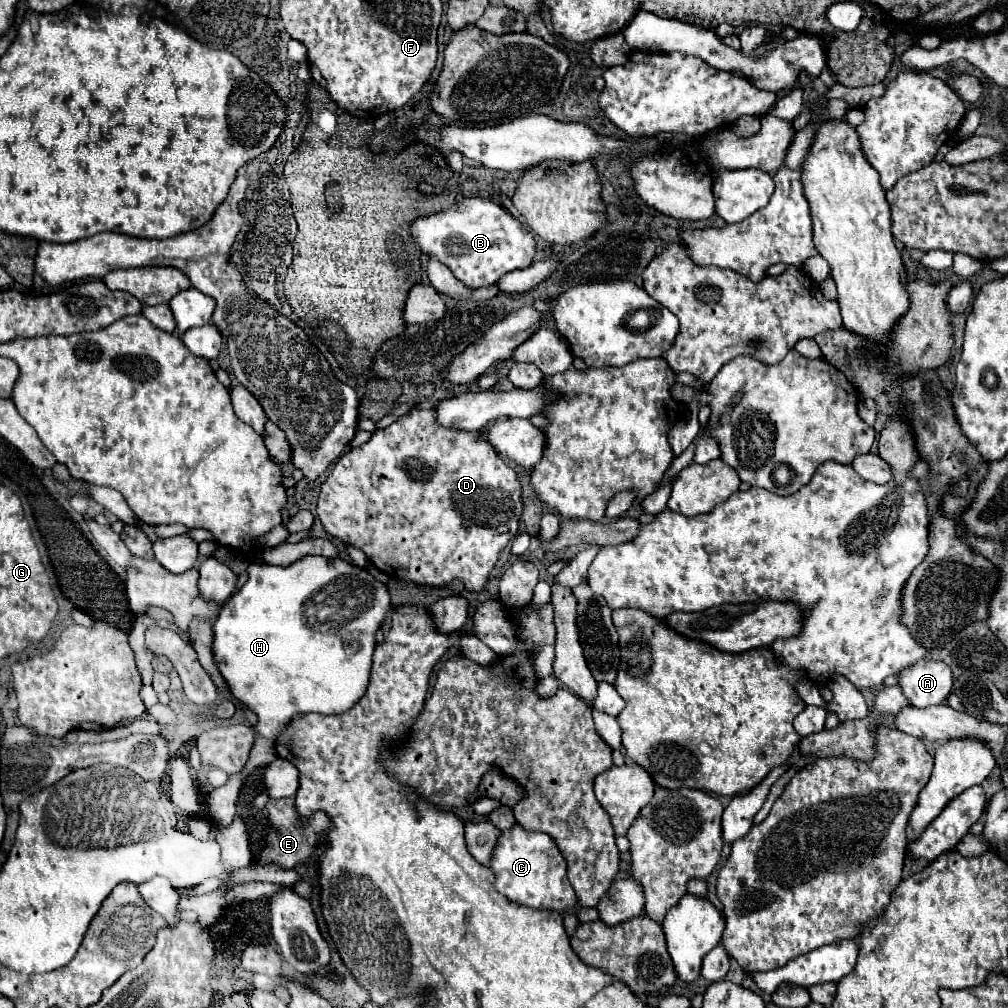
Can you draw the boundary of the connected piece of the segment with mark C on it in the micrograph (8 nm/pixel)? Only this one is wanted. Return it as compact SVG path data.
M514 823L514 827L500 831L488 869L492 873L492 885L498 889L498 893L514 903L558 913L566 913L578 905L578 897L566 875L566 861L556 841L548 833L528 831L520 823Z

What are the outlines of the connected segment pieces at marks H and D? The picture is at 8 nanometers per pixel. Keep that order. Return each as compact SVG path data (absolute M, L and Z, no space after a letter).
M308 555L308 557L302 557L302 559L298 559L298 561L294 561L292 565L286 565L286 567L270 565L270 563L264 563L264 561L250 563L246 585L236 595L232 595L228 599L228 603L224 603L224 607L220 609L220 615L214 623L214 651L216 651L216 661L220 663L220 673L224 675L226 683L232 687L234 697L258 715L258 723L252 727L254 733L274 741L286 729L286 725L298 715L306 715L306 713L312 713L312 711L324 713L324 715L334 715L334 713L344 713L352 705L356 705L358 699L368 689L372 655L374 655L374 649L376 649L376 633L384 625L388 611L390 611L390 593L388 593L386 583L378 581L366 567L352 565L352 563L348 563L340 557L328 559L328 557Z
M410 411L338 459L320 489L318 517L332 537L362 549L370 563L392 579L432 587L458 579L468 591L480 593L502 549L518 535L522 487L516 471L478 437L478 431L452 431L436 425L432 411Z

